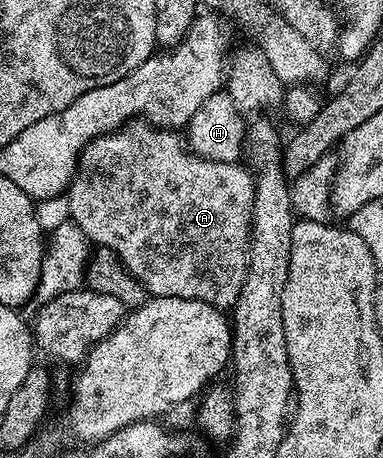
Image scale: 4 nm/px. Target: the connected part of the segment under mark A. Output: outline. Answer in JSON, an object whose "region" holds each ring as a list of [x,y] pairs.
{"region":[[[129,122],[122,128],[116,129],[114,132],[107,132],[102,134],[98,138],[94,138],[90,143],[84,147],[82,154],[80,155],[80,163],[76,165],[76,173],[72,179],[71,184],[68,186],[66,193],[66,199],[68,199],[68,212],[71,219],[82,229],[89,238],[89,241],[93,245],[101,248],[109,248],[113,254],[115,254],[121,262],[126,266],[126,270],[130,270],[130,274],[134,274],[134,278],[138,278],[138,282],[142,282],[142,286],[148,292],[149,297],[154,296],[169,296],[170,298],[190,298],[191,300],[201,300],[207,304],[214,305],[215,308],[221,310],[228,310],[233,307],[238,298],[238,294],[242,290],[242,282],[246,278],[246,270],[248,269],[248,248],[252,245],[252,207],[254,206],[254,194],[256,193],[256,182],[253,173],[249,171],[247,167],[243,168],[243,163],[230,163],[230,162],[218,162],[210,161],[204,157],[200,157],[192,152],[186,143],[185,137],[181,135],[179,131],[171,128],[157,128],[155,124],[149,124],[147,122]]]}

